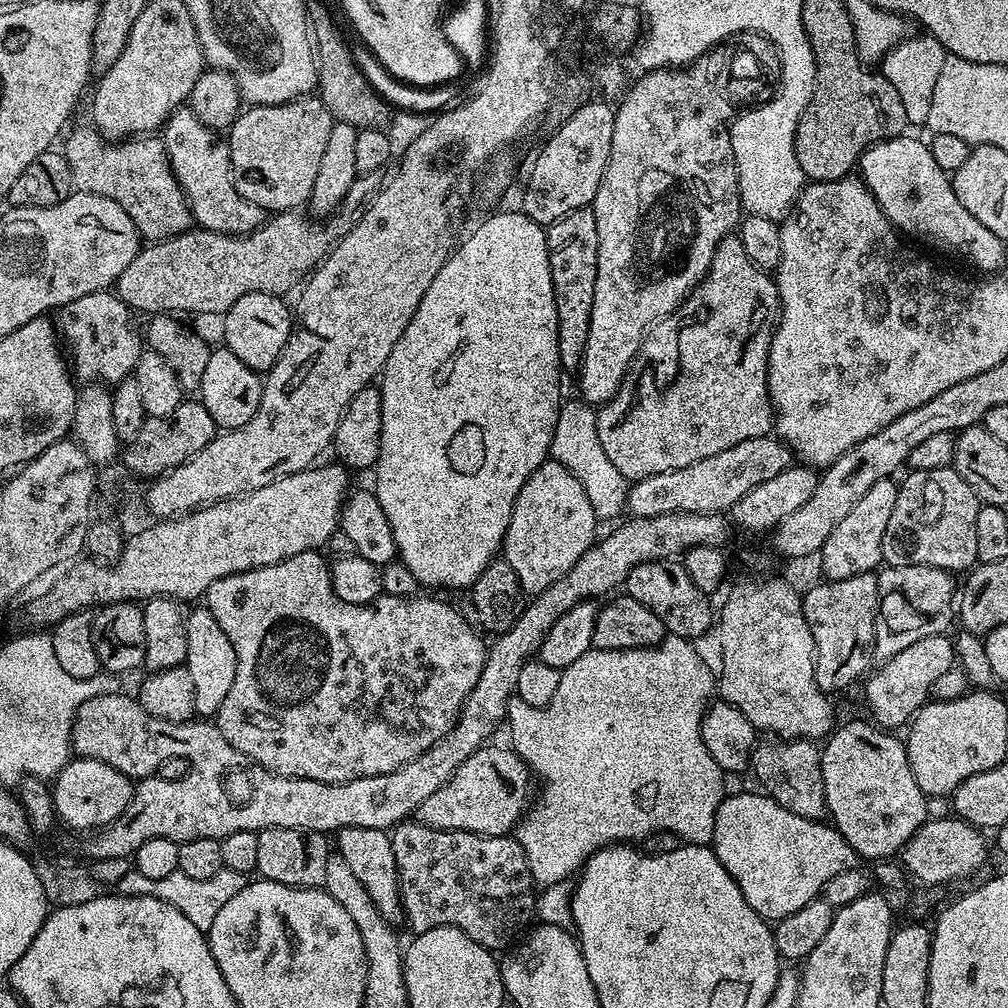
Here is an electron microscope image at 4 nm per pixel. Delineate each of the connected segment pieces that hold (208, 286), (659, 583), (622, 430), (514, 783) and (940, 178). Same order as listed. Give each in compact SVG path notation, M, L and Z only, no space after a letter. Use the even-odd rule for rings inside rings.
M380 172L357 175L350 190L346 190L346 198L342 198L342 202L336 207L336 211L327 217L326 222L317 222L307 215L300 216L304 214L299 211L289 210L269 215L261 228L255 228L247 236L227 236L221 232L212 232L209 228L192 226L177 236L145 243L134 258L134 262L130 262L126 270L122 270L114 285L114 291L123 304L127 304L129 309L137 313L138 311L148 312L147 314L201 312L204 316L217 315L216 317L228 312L230 306L234 306L234 302L242 298L242 294L257 292L283 297L284 292L290 291L292 287L295 289L319 265L335 241L345 236L364 217L364 211L372 205L372 199L380 193L381 187Z
M673 558L670 560L651 560L650 562L642 562L638 566L634 566L634 570L630 570L629 576L625 578L624 583L622 585L623 591L627 593L627 595L633 596L638 602L642 602L642 606L646 606L646 610L651 610L652 613L658 618L662 618L662 622L664 623L665 629L673 636L682 636L685 640L695 641L697 637L706 635L708 631L713 627L714 624L714 608L712 612L712 600L709 599L707 595L704 594L702 590L698 588L691 581L690 574L687 573L687 570L684 568L683 563L679 559Z
M739 235L727 236L716 247L710 270L684 301L682 310L664 317L647 333L640 345L640 355L633 360L620 388L596 413L598 439L614 467L622 470L629 482L635 482L654 474L682 470L682 466L730 450L730 446L738 446L746 438L769 435L774 428L774 413L768 393L768 355L779 319L780 295L775 279L746 258ZM659 356L668 363L670 371L680 368L676 384L669 388L656 385L652 360Z
M488 742L477 749L472 756L466 758L452 776L440 789L435 790L430 798L426 798L418 809L419 823L427 824L429 828L441 828L447 832L473 832L479 836L507 836L520 823L530 804L528 791L532 788L534 777L528 771L524 759L511 746L499 748Z
M911 134L896 136L893 140L883 140L881 144L876 144L872 148L867 148L864 155L860 157L858 165L858 175L869 190L874 194L881 210L886 214L892 227L899 230L905 237L917 236L920 240L925 240L928 244L933 244L936 248L941 248L944 252L949 252L952 256L957 256L960 260L965 260L968 264L973 264L976 268L981 268L981 273L996 274L1004 264L1005 241L994 234L994 230L986 230L962 202L958 202L958 194L954 194L954 186L949 173L934 162L934 154L927 143L915 140Z

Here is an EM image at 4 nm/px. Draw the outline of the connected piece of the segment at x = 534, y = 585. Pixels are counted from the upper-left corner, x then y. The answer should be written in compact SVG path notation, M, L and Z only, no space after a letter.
M549 458L526 478L522 490L518 490L510 526L504 535L502 556L514 574L518 574L525 594L537 594L554 585L586 554L597 539L596 527L594 506L590 506L582 482L564 464Z

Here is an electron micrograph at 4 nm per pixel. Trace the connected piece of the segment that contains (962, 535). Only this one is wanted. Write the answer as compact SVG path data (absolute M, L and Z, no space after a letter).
M951 466L938 470L912 470L907 474L904 481L899 481L898 502L894 502L886 534L882 534L883 563L890 568L930 566L953 574L967 573L977 563L974 525L980 499Z

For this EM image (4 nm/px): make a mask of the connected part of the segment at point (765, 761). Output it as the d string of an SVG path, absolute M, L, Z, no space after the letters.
M768 738L752 749L751 771L756 771L759 786L786 810L802 818L823 821L828 816L826 786L822 782L820 748L811 740L782 740Z

